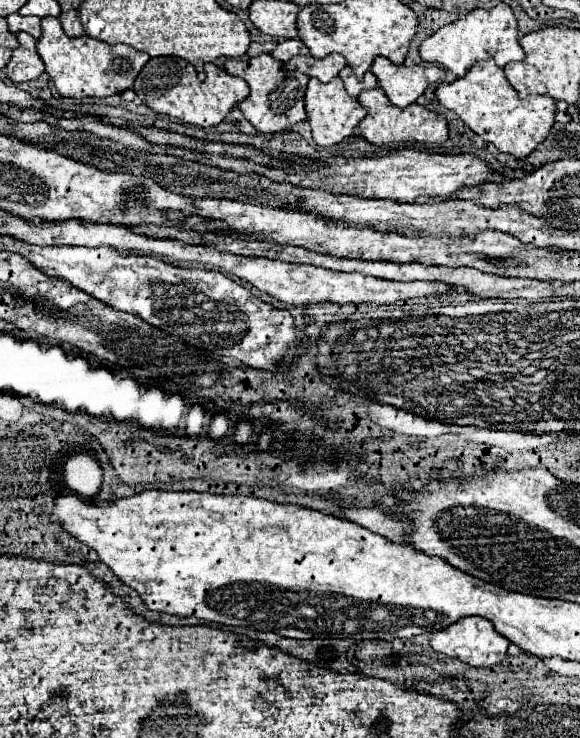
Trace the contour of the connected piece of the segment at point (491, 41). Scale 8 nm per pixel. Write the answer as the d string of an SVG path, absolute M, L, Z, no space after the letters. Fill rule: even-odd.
M499 3L491 11L487 9L473 9L467 13L467 17L457 19L455 23L449 23L435 31L431 37L427 37L421 43L421 57L429 63L439 63L443 69L455 73L457 77L463 77L469 67L473 67L481 59L493 59L499 67L523 61L525 53L519 45L519 31L517 21L507 3Z

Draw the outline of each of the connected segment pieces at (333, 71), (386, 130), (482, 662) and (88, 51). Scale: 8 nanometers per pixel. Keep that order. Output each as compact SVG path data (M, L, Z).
M331 53L325 59L315 59L311 55L301 55L301 57L293 57L291 61L285 63L285 69L289 71L301 71L307 77L317 77L321 83L329 83L333 77L339 75L339 71L347 65L345 57Z
M369 89L363 91L357 101L367 109L367 117L359 123L361 135L373 145L387 145L387 143L445 143L449 139L447 119L439 113L429 111L427 107L413 103L405 109L395 107L383 89Z
M465 617L465 619L457 621L455 625L449 625L447 629L437 631L431 637L431 647L437 653L445 653L449 657L461 659L467 665L473 665L473 667L491 667L495 663L501 663L503 657L507 655L509 639L503 637L501 633L497 633L493 629L493 623L489 623L487 619L481 619L481 617Z
M45 17L43 19L43 35L37 39L37 51L43 57L45 71L55 83L61 97L109 97L131 89L135 77L143 69L143 65L151 59L147 53L137 51L127 45L109 45L99 39L89 37L67 37L59 19Z

